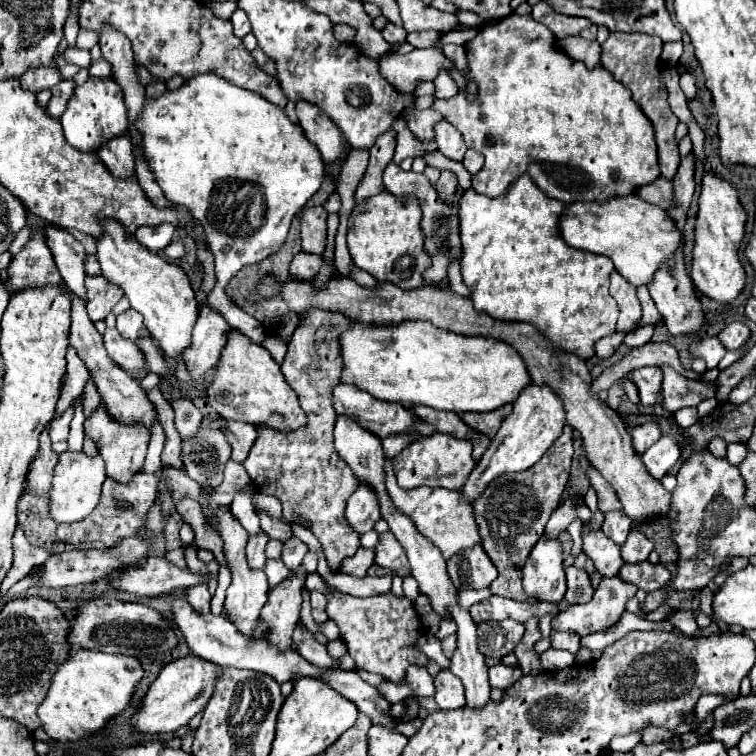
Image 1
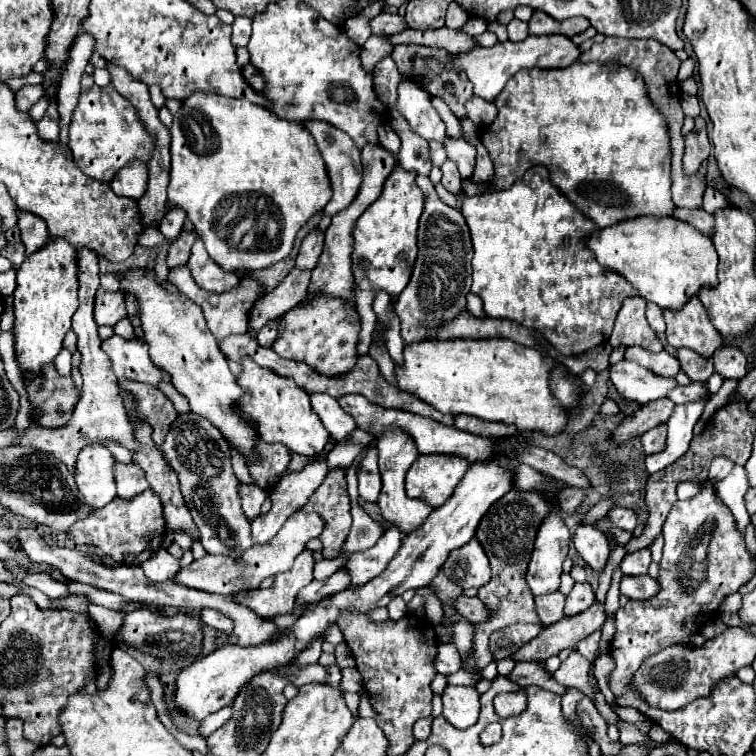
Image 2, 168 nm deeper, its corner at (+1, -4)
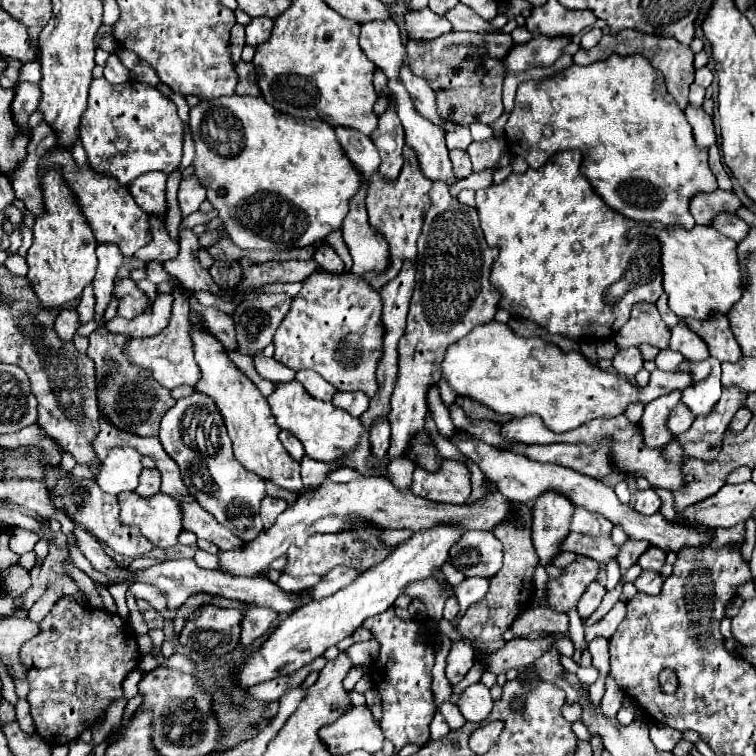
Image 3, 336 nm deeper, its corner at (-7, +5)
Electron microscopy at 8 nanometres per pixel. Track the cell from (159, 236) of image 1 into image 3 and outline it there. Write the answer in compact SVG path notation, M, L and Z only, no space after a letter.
M195 174L183 178L179 186L179 206L183 216L197 212L203 200L205 200L205 186L195 178Z

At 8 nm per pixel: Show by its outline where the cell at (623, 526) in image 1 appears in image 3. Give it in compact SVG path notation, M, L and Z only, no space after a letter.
M653 488L635 494L635 510L637 512L655 514L655 512L659 512L659 508L661 508L661 498Z

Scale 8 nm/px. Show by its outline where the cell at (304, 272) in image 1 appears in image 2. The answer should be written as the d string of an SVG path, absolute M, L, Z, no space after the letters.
M297 267L291 269L287 279L277 289L273 289L259 303L255 303L255 307L251 309L249 325L255 331L259 331L267 321L293 309L299 301L303 301L309 283L311 283L311 271L309 269L297 269Z

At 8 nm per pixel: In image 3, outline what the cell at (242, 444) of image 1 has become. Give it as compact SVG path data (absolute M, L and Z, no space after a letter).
M281 432L279 434L279 438L281 438L281 442L283 442L283 446L287 448L287 452L297 460L297 462L301 462L301 458L303 458L303 454L305 454L305 450L303 450L303 444L291 434L291 432Z

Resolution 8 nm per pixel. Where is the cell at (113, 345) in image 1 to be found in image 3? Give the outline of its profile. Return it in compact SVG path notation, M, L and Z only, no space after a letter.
M173 292L173 298L175 302L173 302L169 326L149 338L131 338L125 346L125 354L129 362L141 368L153 370L153 378L165 388L171 390L181 384L187 384L193 388L201 380L201 370L193 358L193 340L189 336L189 298L183 296L181 292Z

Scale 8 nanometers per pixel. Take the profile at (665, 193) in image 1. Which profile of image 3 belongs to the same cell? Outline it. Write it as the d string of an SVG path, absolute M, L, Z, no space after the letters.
M721 214L721 218L717 218L717 222L713 224L713 228L717 228L723 236L735 240L735 242L743 242L743 238L749 234L749 226L737 218L735 214Z

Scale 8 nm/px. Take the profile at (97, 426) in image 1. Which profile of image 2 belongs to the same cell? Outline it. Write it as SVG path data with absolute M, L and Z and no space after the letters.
M115 461L113 473L115 473L115 483L117 483L117 495L123 499L131 499L131 495L139 495L141 491L149 489L145 471L141 471L137 463Z

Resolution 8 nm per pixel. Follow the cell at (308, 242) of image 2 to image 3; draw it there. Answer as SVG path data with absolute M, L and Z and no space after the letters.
M323 244L321 250L317 250L317 254L313 256L317 260L317 264L325 270L325 272L331 272L331 274L341 274L345 268L343 268L343 262L341 258L335 254L335 250L329 246L329 244Z

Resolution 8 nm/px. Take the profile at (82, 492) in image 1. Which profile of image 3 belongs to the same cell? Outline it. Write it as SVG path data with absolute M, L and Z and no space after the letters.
M113 448L103 460L99 474L95 476L101 490L115 496L123 492L133 492L143 470L141 458L143 454L135 448Z

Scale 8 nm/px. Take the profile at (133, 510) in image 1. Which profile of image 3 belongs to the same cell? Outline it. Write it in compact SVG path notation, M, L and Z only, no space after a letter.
M135 492L121 494L121 520L129 526L137 526L145 538L159 548L171 548L183 530L183 516L179 502L155 494L153 498L141 498Z

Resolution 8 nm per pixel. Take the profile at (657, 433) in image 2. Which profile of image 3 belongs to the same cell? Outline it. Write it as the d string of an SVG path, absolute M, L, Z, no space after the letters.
M679 402L679 404L673 408L673 412L669 414L667 426L669 426L669 430L673 432L673 436L677 436L677 434L683 434L685 428L689 428L689 426L693 424L693 420L695 420L693 412L691 412L685 404Z

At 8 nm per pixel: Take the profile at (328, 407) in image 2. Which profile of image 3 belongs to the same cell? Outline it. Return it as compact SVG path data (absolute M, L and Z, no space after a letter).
M301 370L297 372L297 382L303 384L303 388L307 390L307 394L311 394L313 398L317 400L323 400L323 402L331 402L333 394L337 392L333 386L329 386L329 382L325 382L317 372L313 370Z

